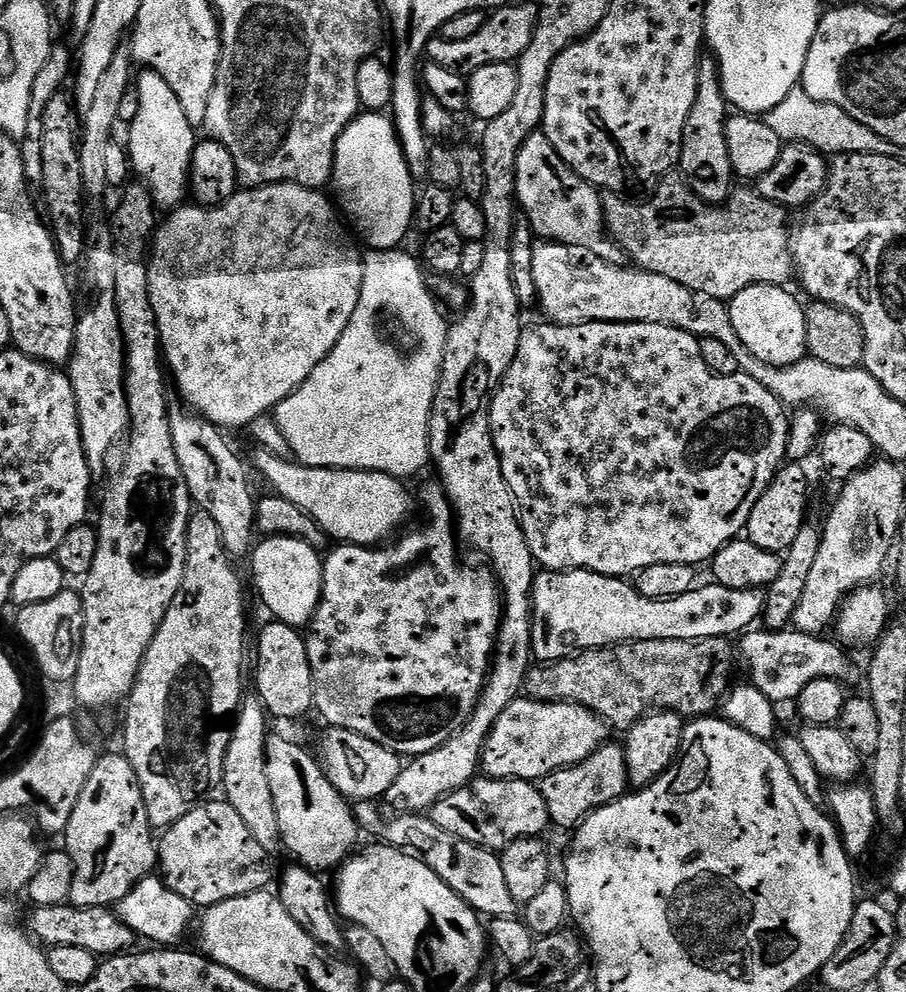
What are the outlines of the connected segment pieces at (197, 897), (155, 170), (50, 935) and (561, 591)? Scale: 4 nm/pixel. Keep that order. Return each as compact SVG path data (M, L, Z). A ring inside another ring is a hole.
M223 798L211 800L197 804L186 818L178 818L158 840L158 868L162 879L174 894L186 898L186 902L200 910L230 898L263 892L274 880L274 872L272 876L268 865L269 852L254 842L254 834L246 830L246 822L242 822L238 810Z
M144 70L135 77L134 91L138 94L138 118L127 125L128 140L126 139L126 151L130 157L130 168L136 172L143 184L152 192L152 200L156 203L157 209L175 210L185 203L190 192L188 183L188 171L192 169L192 155L198 143L197 129L186 118L186 110L182 110L182 102L178 102L178 94L170 90L170 85L162 74L155 70Z
M69 902L58 906L33 907L31 911L26 923L27 931L48 948L79 946L82 950L90 950L97 958L111 958L135 949L135 944L138 944L136 933L122 920L119 911L112 908L79 908Z
M547 570L537 571L536 580L532 584L532 654L537 661L551 662L564 660L567 656L575 656L578 652L587 652L589 648L609 648L612 644L627 644L630 640L669 640L670 638L714 638L723 636L725 638L736 638L747 633L753 627L752 624L761 619L764 611L764 592L747 588L746 590L730 590L726 586L715 582L708 582L708 585L697 586L691 592L682 594L678 598L669 600L651 600L642 598L638 590L627 579L614 576L603 576L597 572L549 572Z

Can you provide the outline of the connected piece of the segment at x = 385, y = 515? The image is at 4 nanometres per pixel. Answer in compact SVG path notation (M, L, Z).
M265 450L257 451L256 468L264 475L264 480L269 484L271 491L277 496L286 498L286 502L294 502L298 510L310 514L314 522L323 530L325 537L336 539L336 542L349 544L363 544L365 546L380 546L389 539L395 528L403 529L408 515L414 508L414 496L404 489L403 479L391 476L385 472L363 472L349 468L311 468L283 455L276 455Z

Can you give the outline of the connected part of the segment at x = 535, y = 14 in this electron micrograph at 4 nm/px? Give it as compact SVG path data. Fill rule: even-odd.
M536 2L511 4L495 9L485 19L482 30L477 30L471 38L462 38L462 42L450 42L439 34L433 36L426 49L427 59L438 66L446 66L446 70L454 70L454 74L465 78L472 76L474 70L482 70L482 66L519 61L520 56L526 54L526 46L530 46L534 38L534 30L540 17L540 5Z

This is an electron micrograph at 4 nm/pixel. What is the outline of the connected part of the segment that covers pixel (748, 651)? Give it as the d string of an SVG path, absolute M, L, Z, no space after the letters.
M795 630L756 631L739 637L738 656L742 664L748 667L747 679L758 690L762 690L762 694L766 694L773 705L781 706L787 700L788 703L795 702L802 690L806 690L806 686L818 678L844 682L852 672L852 664L847 656L849 653L835 639L824 640L828 638Z

